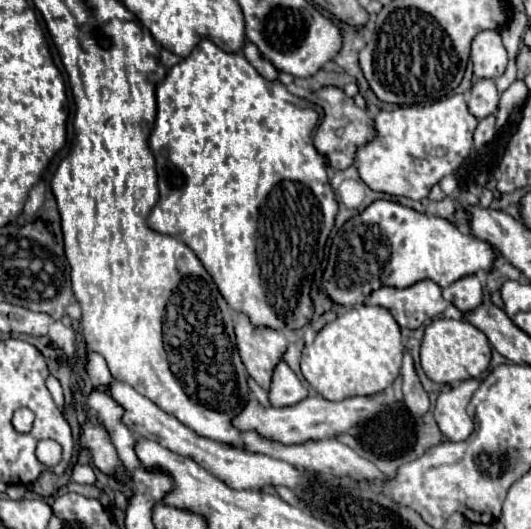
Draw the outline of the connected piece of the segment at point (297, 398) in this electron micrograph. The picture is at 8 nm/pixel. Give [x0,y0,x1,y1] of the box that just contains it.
[269,362,307,406]

